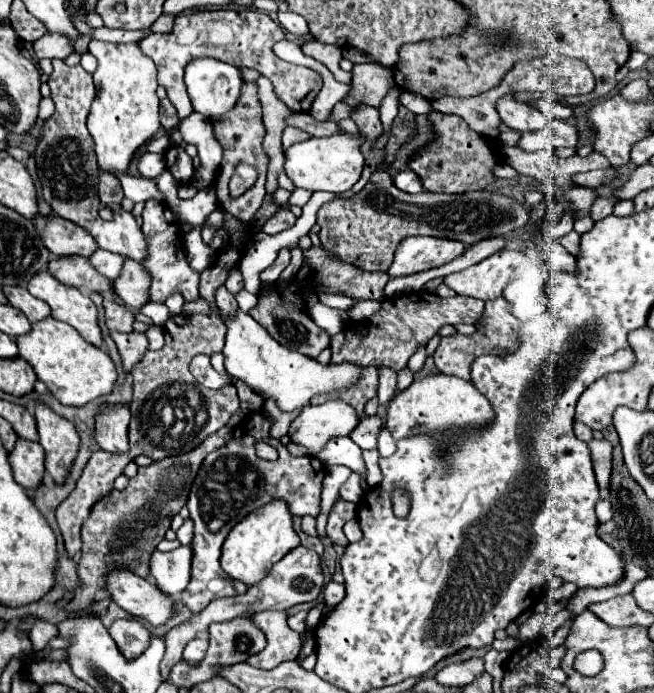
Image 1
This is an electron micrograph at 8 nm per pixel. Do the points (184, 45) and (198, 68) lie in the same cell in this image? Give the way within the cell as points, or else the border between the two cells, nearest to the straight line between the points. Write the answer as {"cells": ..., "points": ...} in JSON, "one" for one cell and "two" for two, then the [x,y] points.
{"cells":"two","points":[[194,112],[184,82],[185,67],[194,58],[212,57],[239,68]]}

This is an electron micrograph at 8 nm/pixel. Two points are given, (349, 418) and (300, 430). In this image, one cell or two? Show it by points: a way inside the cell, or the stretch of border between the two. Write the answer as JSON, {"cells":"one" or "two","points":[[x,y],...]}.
{"cells":"one","points":[[325,430]]}

